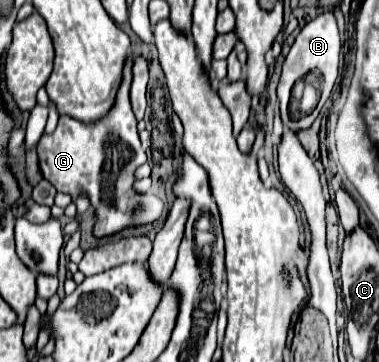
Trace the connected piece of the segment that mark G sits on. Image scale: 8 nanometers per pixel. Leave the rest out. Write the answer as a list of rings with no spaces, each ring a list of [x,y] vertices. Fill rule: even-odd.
[[[126,56],[124,62],[124,70],[122,70],[122,80],[116,92],[116,100],[110,108],[110,112],[96,122],[80,122],[72,116],[60,116],[58,126],[52,134],[42,134],[42,138],[36,144],[38,150],[38,162],[40,162],[40,172],[42,176],[58,190],[58,192],[66,192],[72,194],[72,198],[78,196],[80,190],[88,192],[92,206],[96,208],[96,226],[94,226],[94,236],[110,236],[114,232],[120,232],[128,226],[140,226],[146,222],[154,222],[160,218],[162,210],[164,210],[164,202],[158,196],[152,194],[138,194],[132,190],[134,184],[134,170],[146,162],[146,152],[140,146],[140,138],[138,138],[138,130],[136,130],[136,118],[134,112],[130,108],[130,82],[132,82],[132,56]]]

